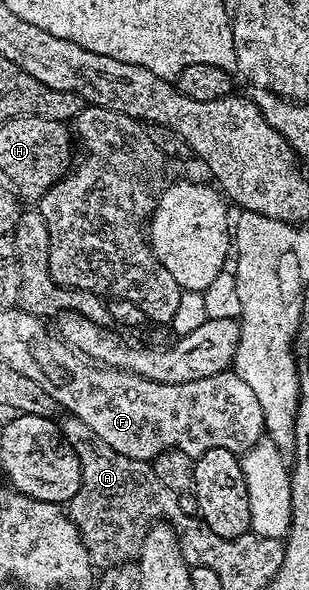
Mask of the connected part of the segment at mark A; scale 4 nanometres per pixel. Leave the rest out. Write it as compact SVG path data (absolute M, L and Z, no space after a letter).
M63 416L62 419L66 423L66 430L62 435L64 437L70 433L70 438L66 441L72 448L78 445L74 453L78 456L79 467L82 469L80 491L76 491L76 495L68 503L68 512L71 521L78 528L84 547L90 553L90 560L95 566L102 565L101 567L133 562L139 556L146 530L154 522L162 519L164 514L179 513L181 508L170 496L170 492L162 486L160 479L156 479L156 471L150 461L132 459L128 455L120 455L120 451L110 453L112 447L108 447L108 443L104 443L94 433L86 433L86 445L90 445L90 449L82 449L82 441L78 441L78 433L74 433L74 425L70 425L67 416Z

